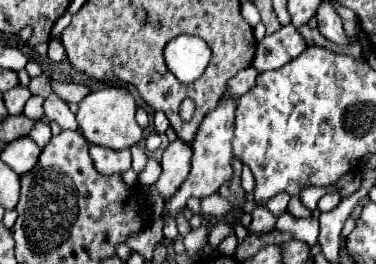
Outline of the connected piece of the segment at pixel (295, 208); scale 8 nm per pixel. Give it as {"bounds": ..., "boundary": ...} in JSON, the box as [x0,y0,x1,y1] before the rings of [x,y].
{"bounds":[288,195,310,217],"boundary":[[[292,195],[292,197],[290,197],[288,213],[290,213],[290,215],[294,215],[294,217],[308,217],[308,215],[310,215],[310,211],[302,205],[302,201],[298,199],[298,195]]]}

